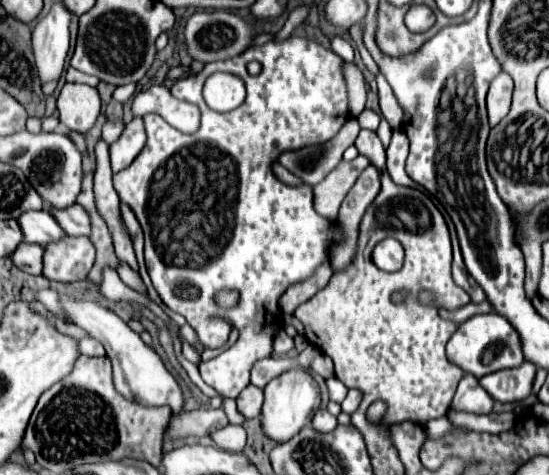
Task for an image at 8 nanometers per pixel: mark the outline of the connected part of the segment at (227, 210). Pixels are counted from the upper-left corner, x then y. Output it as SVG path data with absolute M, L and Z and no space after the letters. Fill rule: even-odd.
M291 36L282 41L248 47L236 59L208 63L196 77L178 79L170 93L176 99L188 101L200 109L200 129L192 135L186 135L156 113L144 115L148 141L132 165L114 175L114 189L120 195L120 201L132 207L144 229L146 267L160 299L172 311L186 317L200 339L210 339L216 323L228 325L228 331L232 327L240 329L240 337L230 349L222 351L210 361L202 361L198 367L206 385L214 387L222 397L236 399L250 383L250 369L254 361L270 357L272 353L272 345L266 345L270 341L250 341L250 325L256 325L256 321L250 319L280 317L280 295L290 285L310 279L316 269L330 259L326 245L332 233L332 221L316 213L312 187L302 183L284 185L274 177L270 165L280 153L322 143L322 139L334 137L344 125L348 117L348 97L342 77L342 59L312 39ZM250 61L258 61L262 65L258 75L248 75L246 65ZM214 71L240 75L246 83L246 101L234 111L218 113L204 103L202 85L204 79ZM218 289L236 289L240 293L238 305L234 309L216 307L214 293Z

